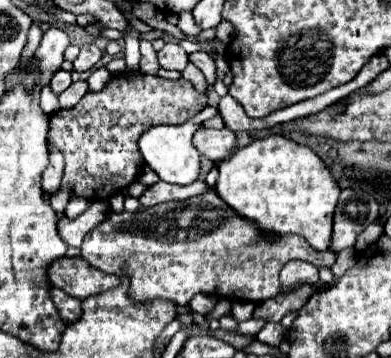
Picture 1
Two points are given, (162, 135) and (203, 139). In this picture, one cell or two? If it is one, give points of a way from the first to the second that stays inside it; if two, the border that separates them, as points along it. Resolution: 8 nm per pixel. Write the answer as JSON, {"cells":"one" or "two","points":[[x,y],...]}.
{"cells":"two","points":[[201,155],[196,150],[196,148],[194,148],[192,140],[194,134],[196,133],[196,130],[198,130],[199,127],[203,126]]}

